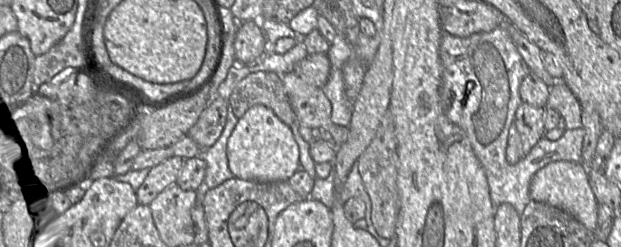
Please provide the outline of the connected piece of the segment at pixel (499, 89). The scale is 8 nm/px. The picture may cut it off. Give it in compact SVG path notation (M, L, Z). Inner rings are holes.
M503 27L469 37L458 37L443 31L439 56L442 66L440 97L445 115L466 132L473 152L484 168L493 205L498 207L509 203L519 215L522 214L532 200L530 182L538 170L554 161L582 161L585 131L582 128L580 101L565 82L557 80L550 87L547 107L559 112L567 129L560 139L554 141L542 137L528 155L510 164L506 159L509 131L522 103L519 94L521 82L530 71L509 33Z

